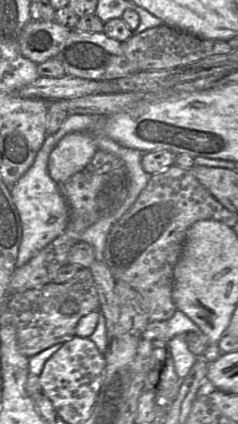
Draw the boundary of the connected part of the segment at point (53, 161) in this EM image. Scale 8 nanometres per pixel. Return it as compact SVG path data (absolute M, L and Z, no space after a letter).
M73 132L65 135L50 154L49 175L58 184L64 183L83 170L97 150L94 136L88 132Z

